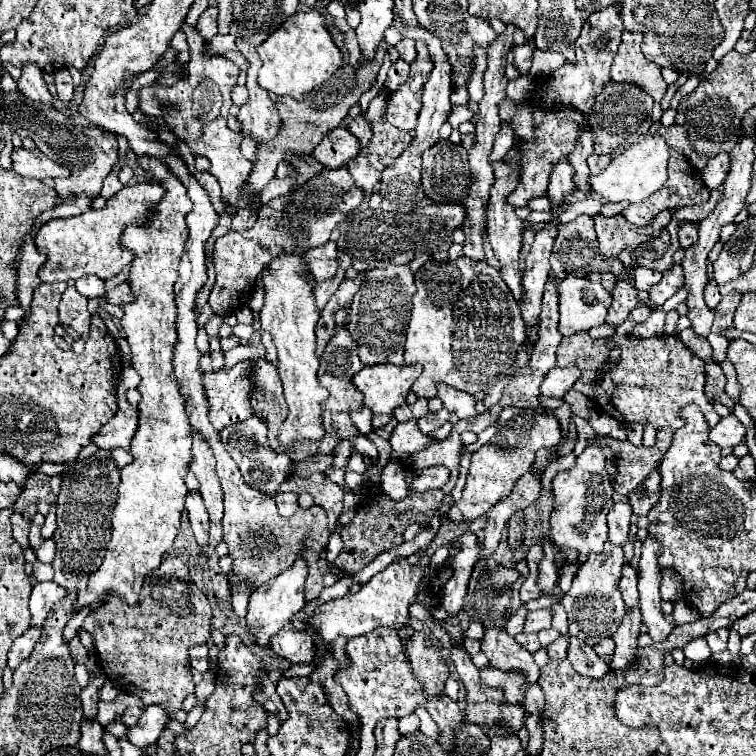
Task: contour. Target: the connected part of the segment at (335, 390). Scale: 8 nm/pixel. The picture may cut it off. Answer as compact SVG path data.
M338 326L336 334L330 338L324 354L320 356L320 370L318 370L318 380L320 384L330 392L328 400L322 404L324 410L330 412L352 412L352 410L360 410L362 408L362 394L360 390L354 388L352 384L352 376L356 372L360 372L364 368L364 364L358 358L358 346L356 340L352 338L352 334L348 332L346 326Z

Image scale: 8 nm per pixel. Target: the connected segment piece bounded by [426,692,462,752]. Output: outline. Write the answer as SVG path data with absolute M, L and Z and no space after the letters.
M444 692L438 698L430 698L426 702L426 710L430 712L430 716L434 718L434 722L440 726L440 742L442 746L448 746L448 750L452 752L452 734L456 734L458 726L462 724L462 712L456 704L456 700L448 698Z

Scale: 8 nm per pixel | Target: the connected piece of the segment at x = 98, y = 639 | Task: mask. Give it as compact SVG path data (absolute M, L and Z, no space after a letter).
M166 558L156 570L148 572L146 576L148 578L144 578L140 602L136 606L128 606L120 596L110 596L96 612L90 612L86 616L82 628L92 636L100 666L106 678L116 688L138 696L144 702L144 706L162 706L168 714L168 720L174 720L174 714L182 708L184 698L194 694L188 650L196 644L204 644L210 638L212 608L204 592L190 580L188 564L184 564L178 558Z

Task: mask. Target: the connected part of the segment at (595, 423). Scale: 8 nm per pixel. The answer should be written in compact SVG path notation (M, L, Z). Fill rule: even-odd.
M592 410L588 422L595 432L600 435L611 436L620 441L627 439L624 424L608 416L608 414L604 414L604 412Z

